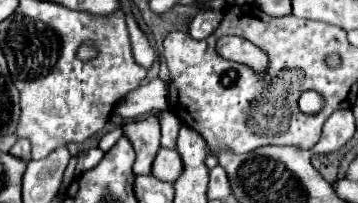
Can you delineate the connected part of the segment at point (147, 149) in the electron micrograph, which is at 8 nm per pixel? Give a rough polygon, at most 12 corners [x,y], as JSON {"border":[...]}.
{"border":[[158,117],[126,123],[134,175],[150,175],[160,149]]}

